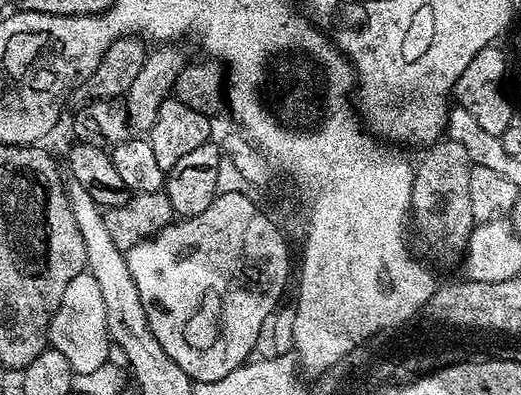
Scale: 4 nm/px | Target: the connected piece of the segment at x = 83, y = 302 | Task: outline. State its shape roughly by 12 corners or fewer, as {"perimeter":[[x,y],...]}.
{"perimeter":[[74,275],[48,328],[73,374],[109,364],[98,279]]}

